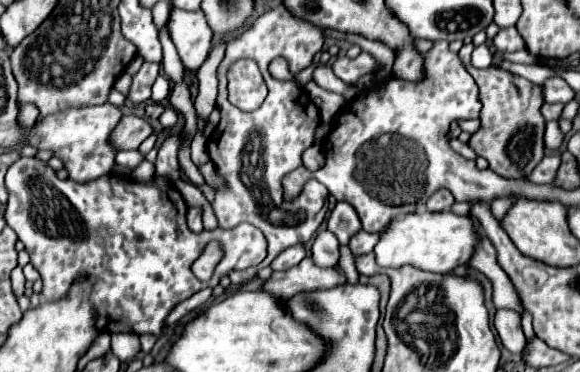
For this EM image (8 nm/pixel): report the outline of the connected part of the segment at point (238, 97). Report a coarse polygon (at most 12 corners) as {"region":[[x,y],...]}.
{"region":[[250,59],[228,71],[228,101],[254,111],[266,83]]}

